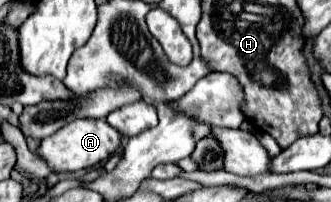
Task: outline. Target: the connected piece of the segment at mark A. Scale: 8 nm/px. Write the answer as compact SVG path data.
M75 119L67 123L67 127L59 129L55 135L49 135L41 141L37 155L43 155L55 171L79 171L89 169L97 163L105 163L123 143L123 133L111 127L105 119Z

